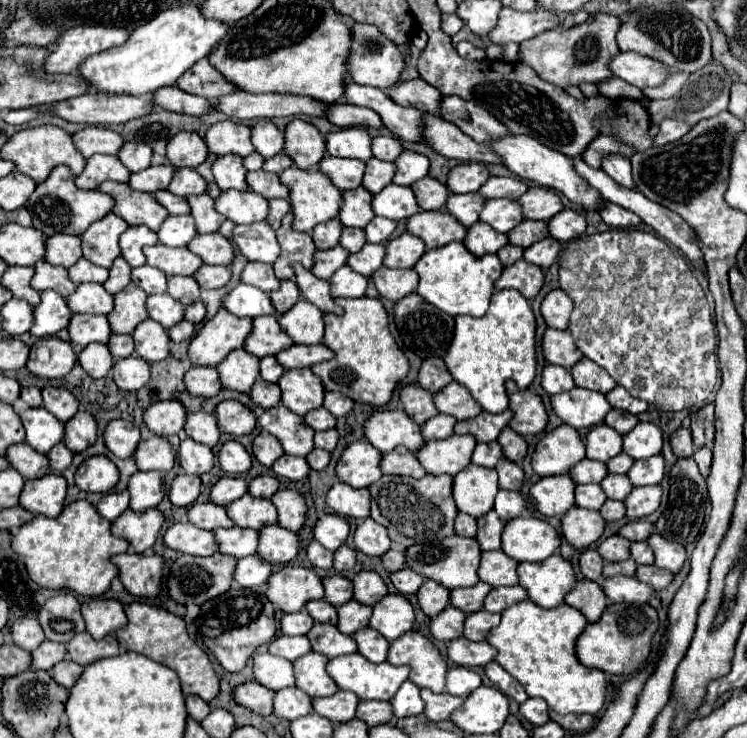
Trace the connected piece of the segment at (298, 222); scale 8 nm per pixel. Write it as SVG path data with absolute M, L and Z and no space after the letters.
M290 167L280 175L280 181L290 189L290 203L292 203L292 213L294 213L294 227L296 231L312 231L318 223L330 221L332 217L338 215L340 205L342 205L342 191L334 187L334 183L324 175L320 169L298 169Z

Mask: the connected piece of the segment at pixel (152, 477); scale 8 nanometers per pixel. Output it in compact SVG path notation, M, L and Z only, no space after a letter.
M136 471L128 481L130 509L146 511L158 507L164 497L164 483L160 471Z

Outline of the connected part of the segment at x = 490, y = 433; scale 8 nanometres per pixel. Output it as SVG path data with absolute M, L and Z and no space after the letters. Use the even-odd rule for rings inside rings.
M506 409L504 413L486 413L482 411L480 415L472 417L472 419L464 419L464 421L458 421L456 427L454 427L454 433L458 435L464 435L464 433L470 433L474 435L478 441L496 441L500 431L510 423L512 419L512 411Z

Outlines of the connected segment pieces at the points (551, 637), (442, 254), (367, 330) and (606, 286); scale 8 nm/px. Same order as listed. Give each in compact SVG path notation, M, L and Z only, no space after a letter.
M524 599L502 613L502 623L488 633L488 643L498 649L496 661L516 677L528 697L542 697L560 715L598 713L606 703L608 675L586 667L576 657L576 639L586 629L588 619L574 607L562 603L554 609L536 607Z
M452 241L440 249L428 249L420 261L414 265L420 275L418 295L424 297L428 303L440 307L448 315L472 315L482 317L488 311L488 303L494 291L494 281L502 273L502 263L498 255L472 255L464 243Z
M360 297L360 299L336 299L338 305L344 307L344 315L338 317L328 313L324 345L330 347L336 355L330 361L314 365L312 371L320 375L326 391L338 391L358 403L368 403L374 407L382 407L392 399L394 389L408 375L410 363L402 349L396 345L390 327L388 313L380 299Z
M610 229L598 235L590 235L590 237L580 237L576 241L572 241L566 249L566 253L558 259L560 265L560 289L566 291L570 295L570 299L574 301L574 311L570 317L570 331L574 335L574 341L578 345L578 349L592 359L594 363L598 363L602 369L606 369L618 385L622 385L632 397L642 399L650 405L654 405L656 409L662 411L682 411L682 409L700 409L704 407L704 401L708 399L708 395L714 391L716 379L718 379L718 363L716 363L716 333L714 333L714 323L710 319L710 307L706 301L706 293L702 289L700 283L696 283L696 273L692 269L692 265L684 259L684 255L680 255L680 251L676 247L672 247L668 241L664 241L662 237L642 231L642 229Z

